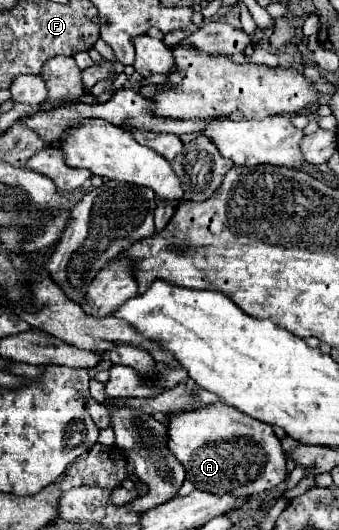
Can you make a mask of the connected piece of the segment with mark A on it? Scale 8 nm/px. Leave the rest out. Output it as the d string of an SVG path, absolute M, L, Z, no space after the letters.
M214 403L200 411L172 413L166 427L168 449L184 467L186 479L200 491L250 497L274 489L288 475L286 455L272 427L240 413L230 405Z

